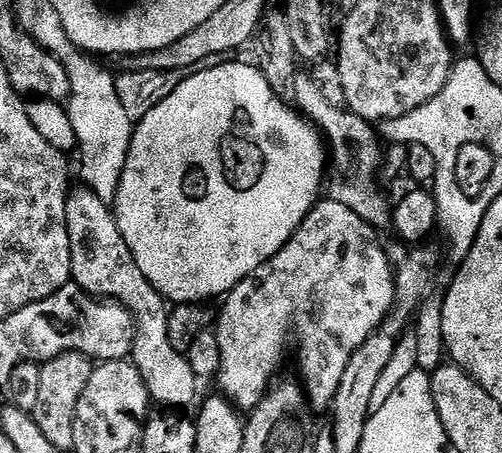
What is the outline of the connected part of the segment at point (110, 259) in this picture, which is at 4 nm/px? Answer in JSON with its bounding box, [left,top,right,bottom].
[66,188,199,408]

